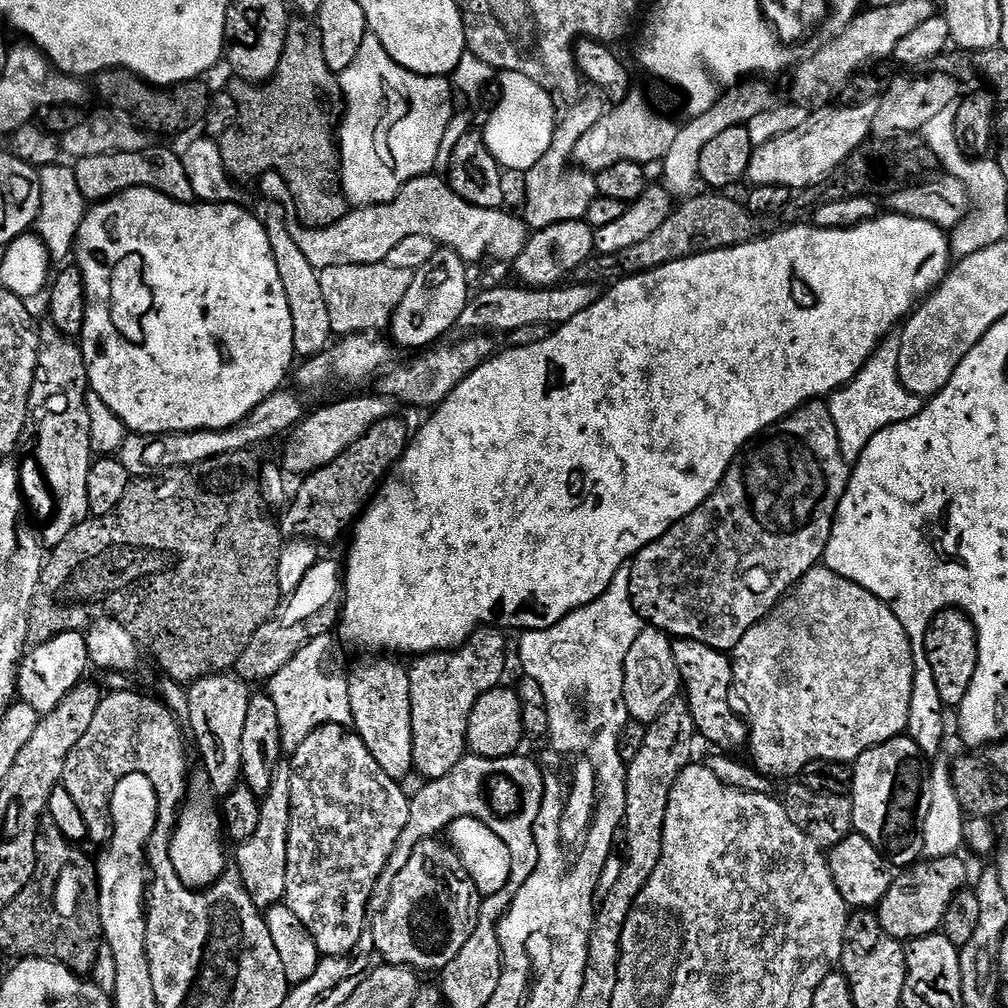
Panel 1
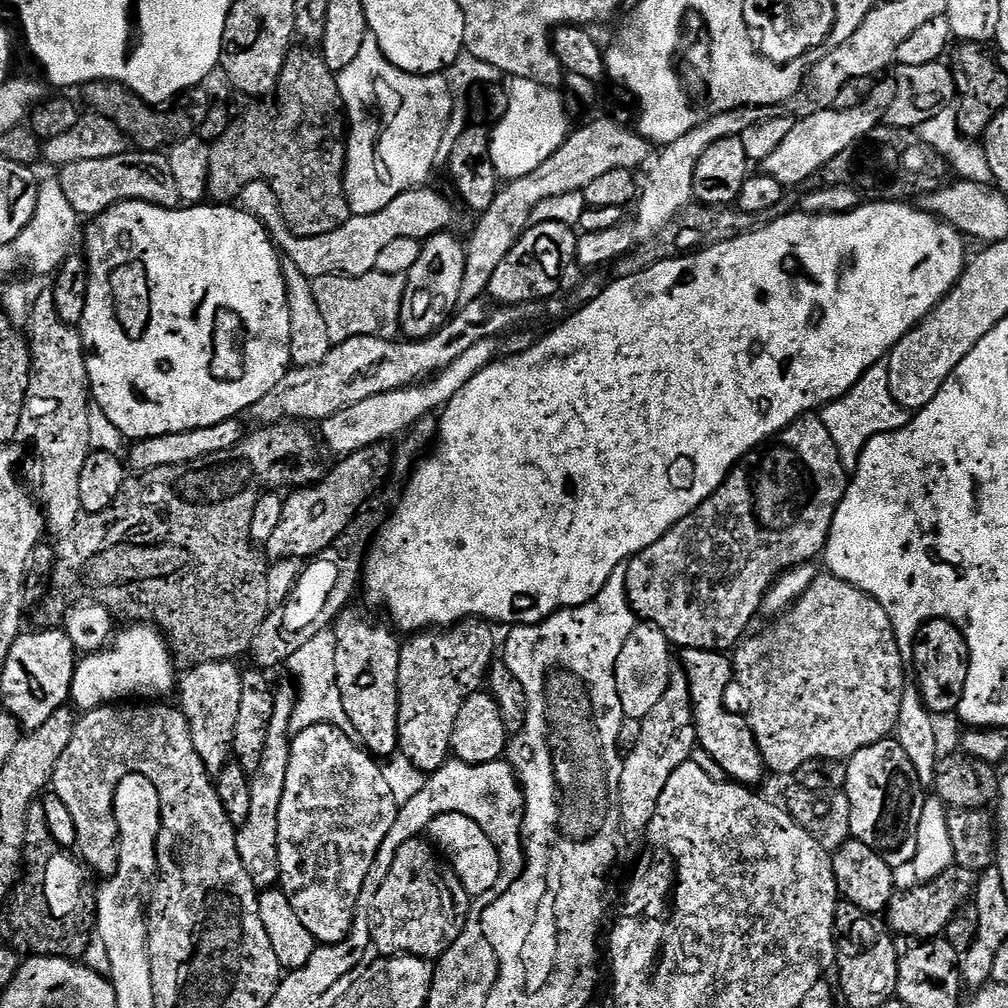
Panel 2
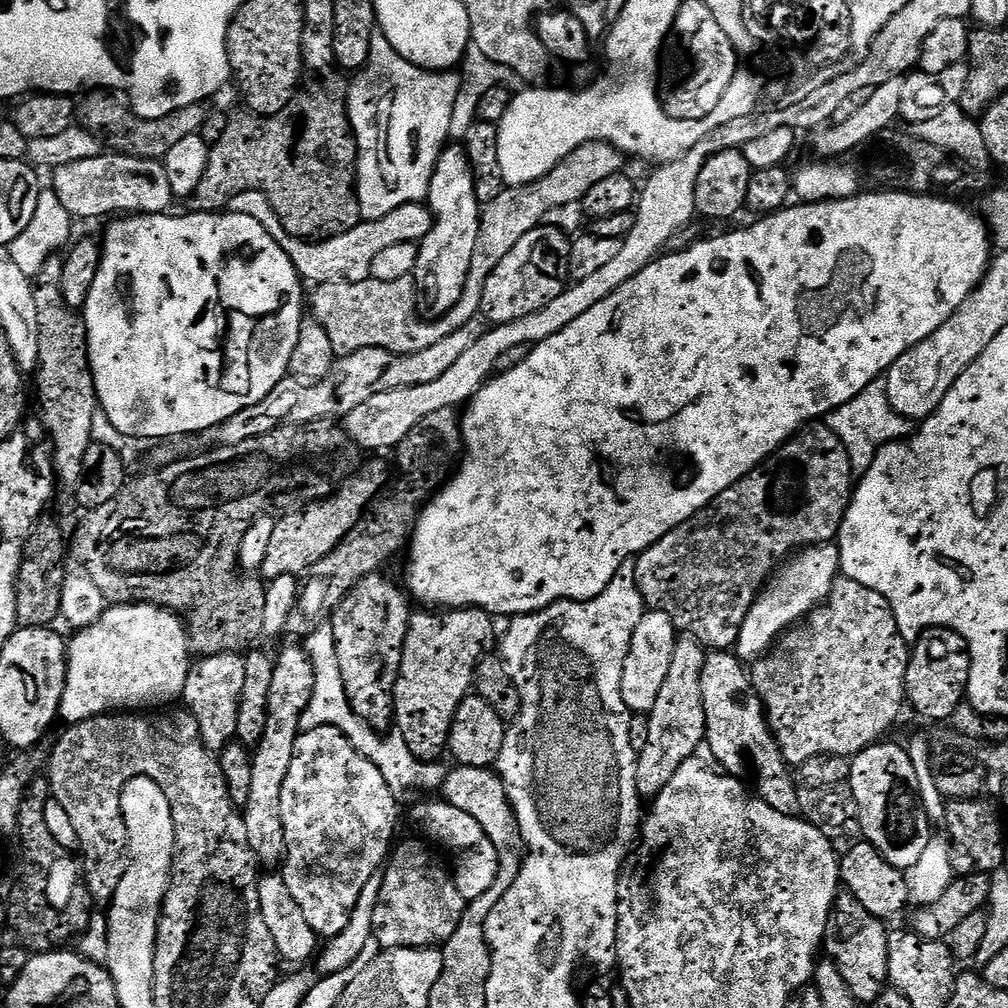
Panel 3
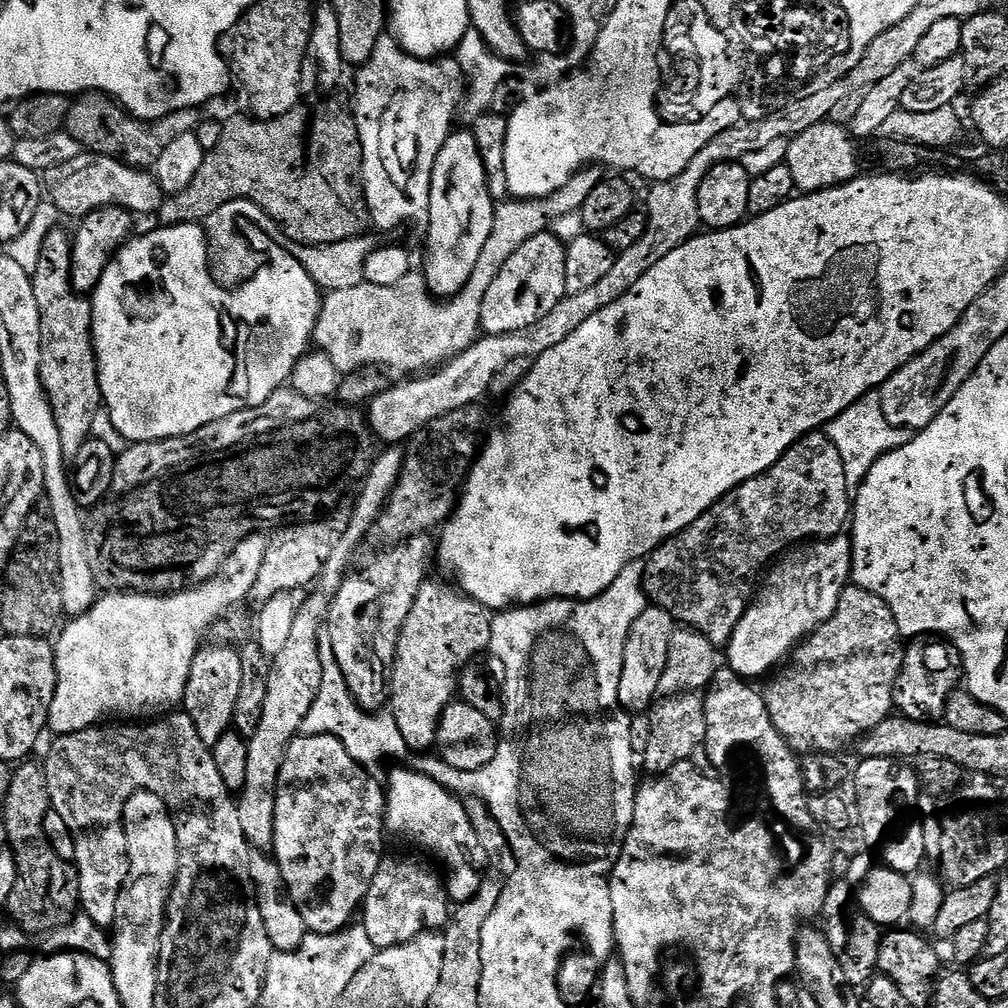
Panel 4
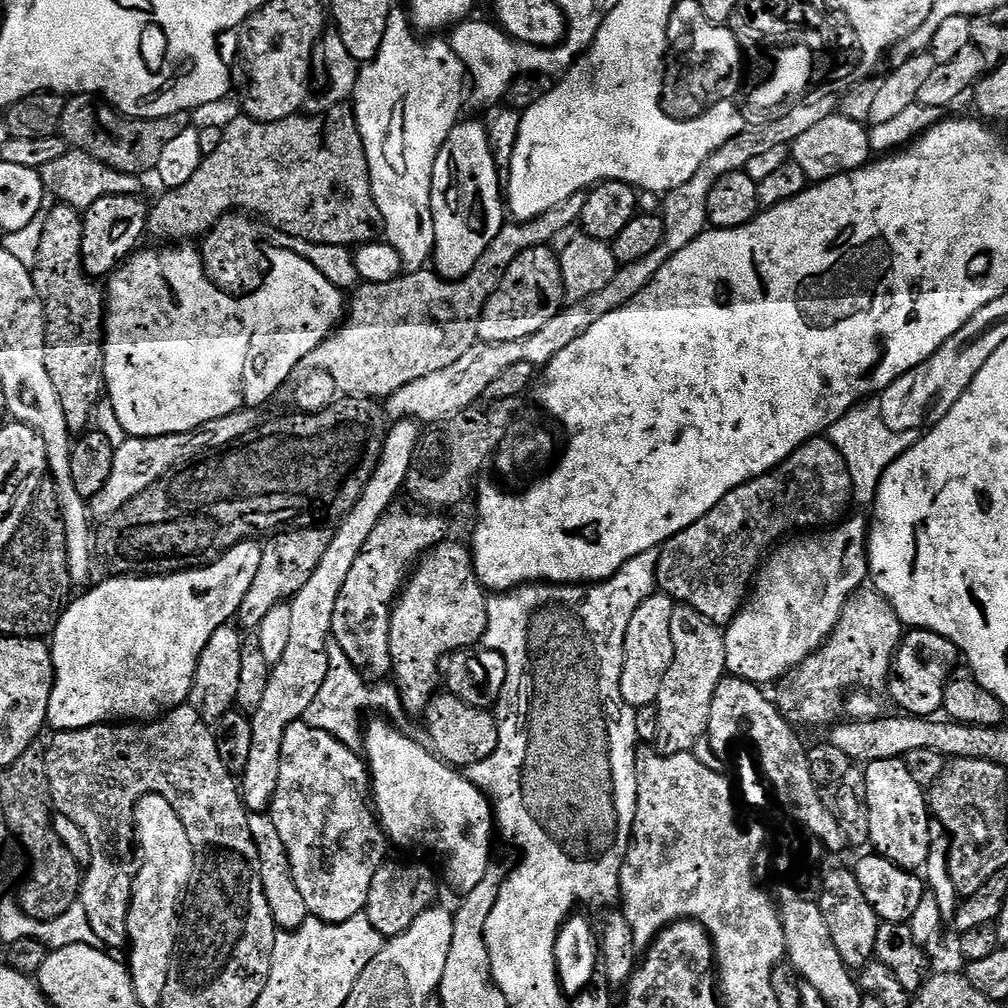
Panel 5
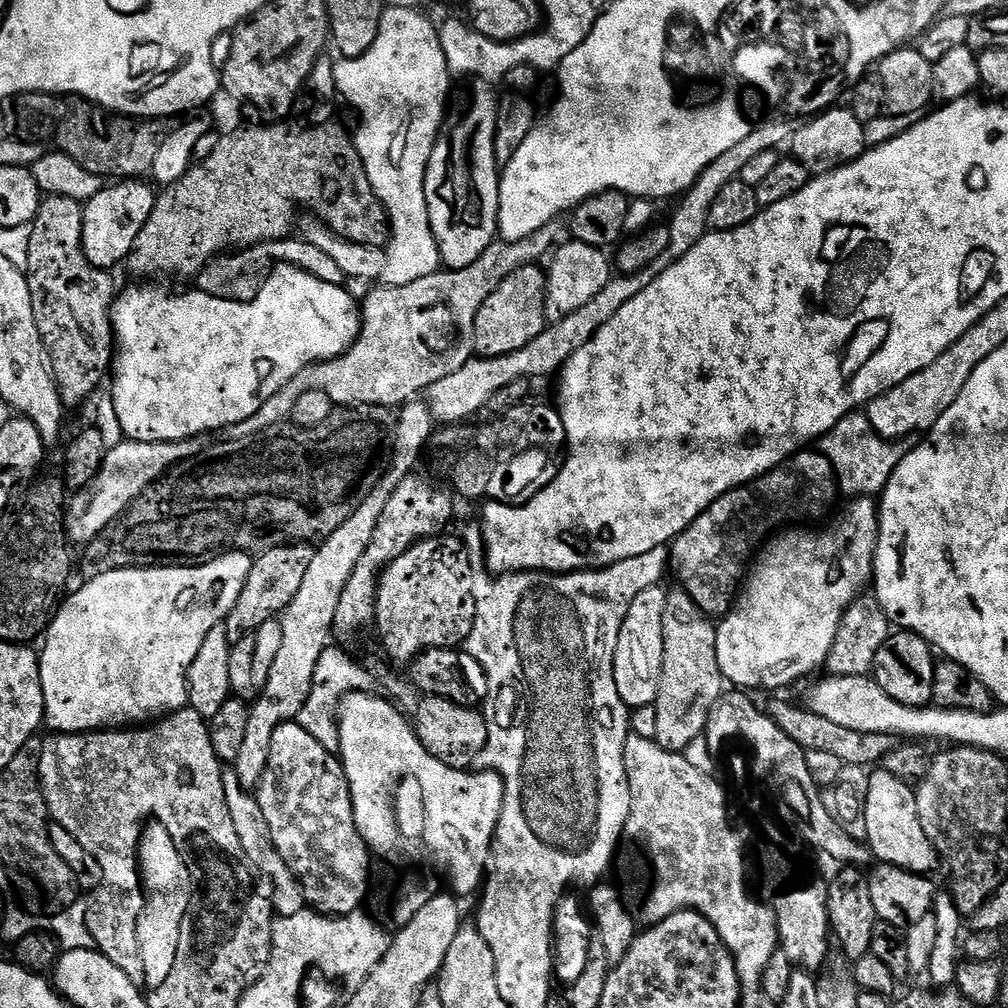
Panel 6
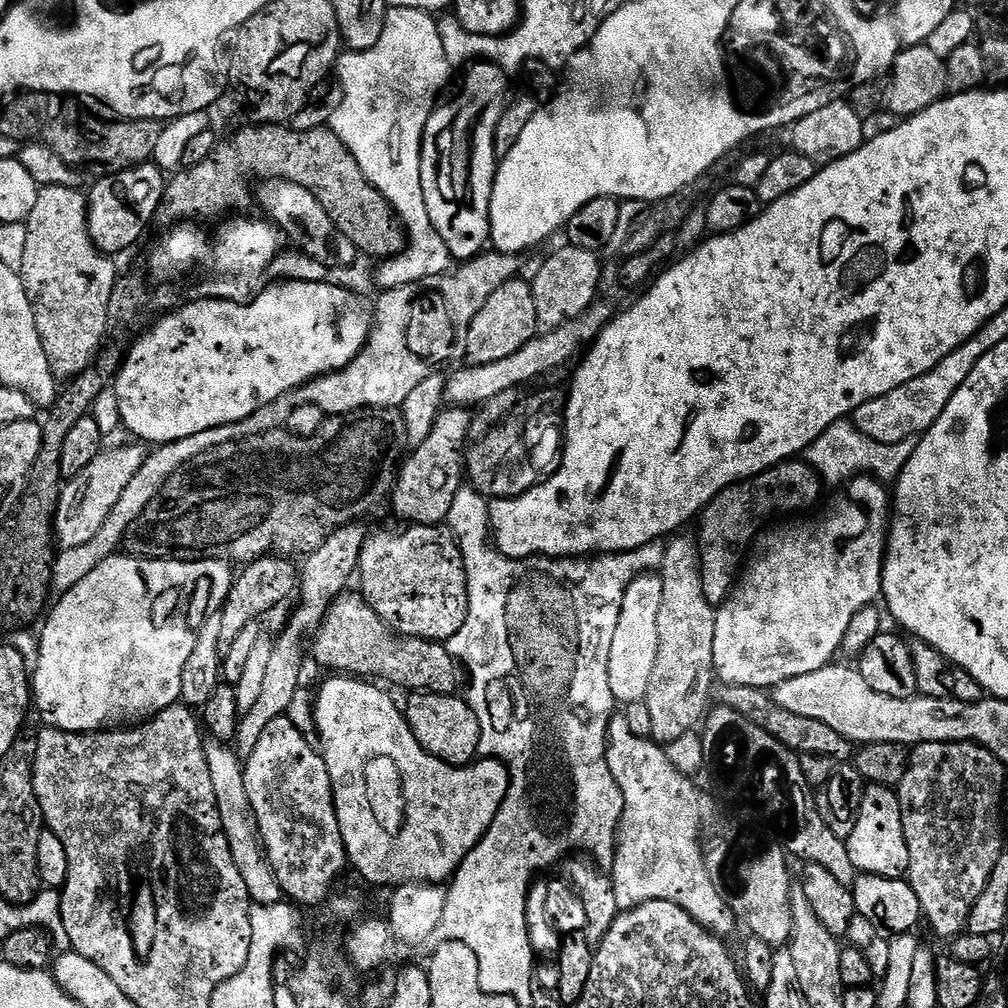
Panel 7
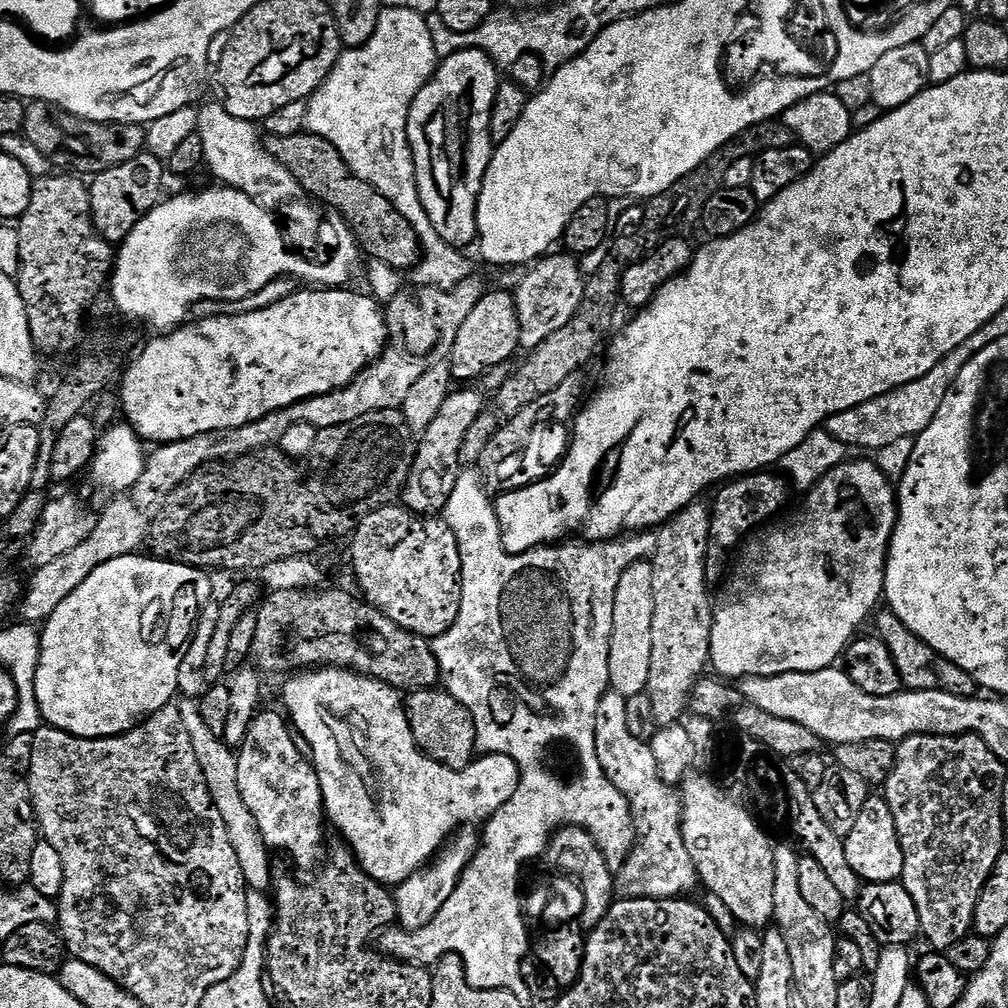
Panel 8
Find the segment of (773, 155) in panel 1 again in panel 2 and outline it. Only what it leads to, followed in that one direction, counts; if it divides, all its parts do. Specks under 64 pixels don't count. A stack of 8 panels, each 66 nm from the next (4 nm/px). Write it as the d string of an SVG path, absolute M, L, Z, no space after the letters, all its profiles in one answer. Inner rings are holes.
M891 83L888 84L878 85L873 90L872 97L861 108L823 108L821 112L804 116L801 124L800 121L793 123L790 134L786 136L782 146L778 146L778 150L774 150L770 158L763 160L763 175L778 178L778 182L785 186L800 184L803 180L804 183L811 181L816 172L822 170L822 166L826 166L826 162L838 158L842 150L860 144L868 132L878 127L896 93L895 87Z

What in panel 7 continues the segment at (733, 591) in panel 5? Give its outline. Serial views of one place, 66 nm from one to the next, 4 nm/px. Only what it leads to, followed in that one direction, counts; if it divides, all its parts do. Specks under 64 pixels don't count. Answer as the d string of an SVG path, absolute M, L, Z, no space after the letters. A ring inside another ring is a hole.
M793 458L782 464L775 464L765 472L751 476L749 480L731 484L705 506L698 520L700 573L702 590L713 606L719 606L728 599L728 594L742 571L746 553L765 525L780 518L775 516L780 516L783 512L803 513L800 512L803 508L810 507L819 498L820 488L822 489L820 475L803 459Z

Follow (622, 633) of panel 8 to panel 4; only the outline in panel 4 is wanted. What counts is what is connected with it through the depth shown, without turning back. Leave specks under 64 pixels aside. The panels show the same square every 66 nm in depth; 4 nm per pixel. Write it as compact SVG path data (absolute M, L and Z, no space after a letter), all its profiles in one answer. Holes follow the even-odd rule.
M655 606L644 609L643 614L634 622L626 638L626 650L622 662L622 678L618 682L620 704L629 714L647 713L656 700L658 682L666 670L670 654L670 638L674 631L674 621L670 613Z

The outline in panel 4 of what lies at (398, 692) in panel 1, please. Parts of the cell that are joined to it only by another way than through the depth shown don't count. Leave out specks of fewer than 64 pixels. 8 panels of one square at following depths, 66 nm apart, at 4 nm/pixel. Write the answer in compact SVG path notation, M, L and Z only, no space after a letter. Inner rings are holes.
M423 534L410 537L392 548L385 548L375 553L376 557L365 568L349 571L344 577L338 594L334 594L332 605L326 617L326 626L330 630L331 645L341 667L346 686L356 703L366 712L374 713L383 709L390 700L390 673L396 661L396 647L400 637L400 628L414 606L418 590L426 583L429 575L428 563L434 560L434 540L431 535Z

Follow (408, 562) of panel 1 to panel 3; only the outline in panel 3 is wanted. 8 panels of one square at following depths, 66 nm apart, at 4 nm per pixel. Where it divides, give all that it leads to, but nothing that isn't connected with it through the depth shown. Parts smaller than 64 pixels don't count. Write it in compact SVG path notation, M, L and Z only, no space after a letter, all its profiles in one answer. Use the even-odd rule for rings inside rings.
M864 190L845 200L820 200L817 204L800 202L795 205L797 208L785 206L779 212L773 212L771 216L757 219L755 221L757 224L752 224L749 228L740 228L737 232L728 232L725 236L714 237L713 240L701 238L691 248L685 248L683 252L669 251L653 260L651 264L647 264L638 274L634 274L634 278L630 278L630 282L618 286L618 290L614 290L614 294L610 294L610 298L602 298L602 302L598 302L598 306L593 306L590 310L586 310L586 314L581 314L574 322L570 322L570 326L566 326L566 330L558 330L558 334L535 345L532 353L524 362L514 366L513 369L493 375L487 384L484 384L472 395L471 400L463 409L463 453L454 475L427 501L420 510L415 527L412 529L410 543L406 548L406 553L408 552L408 584L406 583L406 588L411 599L415 603L416 600L420 603L417 605L427 606L432 610L481 608L483 612L496 618L499 616L508 616L507 618L529 616L531 612L540 612L544 608L549 608L558 600L593 600L598 594L602 594L602 590L606 590L606 586L610 586L614 574L618 574L618 570L623 564L629 563L640 553L645 552L652 544L657 544L666 534L670 534L670 530L682 526L692 516L697 516L710 501L718 498L718 494L722 494L722 490L726 490L731 484L738 482L746 474L750 474L750 470L754 470L759 464L764 463L773 452L777 452L781 444L787 444L805 426L827 417L838 406L850 402L850 398L858 398L858 394L862 394L862 390L866 390L866 386L870 386L870 382L881 379L892 364L898 362L898 358L902 358L902 354L906 354L908 348L918 346L918 342L930 338L930 334L934 334L934 330L938 330L938 326L942 326L942 322L946 322L946 318L950 318L954 314L954 310L958 310L958 306L962 306L962 302L966 302L966 298L980 285L980 280L988 271L990 229L975 211L972 213L970 209L963 208L962 205L955 204L952 200L943 200L945 197L940 194L917 194L895 190L868 191L872 192Z

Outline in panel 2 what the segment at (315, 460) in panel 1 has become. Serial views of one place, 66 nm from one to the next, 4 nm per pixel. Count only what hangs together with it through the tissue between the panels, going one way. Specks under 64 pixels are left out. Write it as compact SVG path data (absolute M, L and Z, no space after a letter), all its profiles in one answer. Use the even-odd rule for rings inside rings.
M483 340L478 342L478 346L470 346L470 350L462 354L462 358L458 358L429 382L399 388L393 392L374 394L374 398L366 398L366 402L357 402L355 406L346 406L346 410L338 410L338 414L319 425L323 447L325 444L330 451L337 452L337 457L343 458L371 444L391 441L391 436L399 437L412 429L423 416L431 416L437 410L443 409L444 405L452 401L454 394L458 394L487 364L497 359L497 356L497 341Z

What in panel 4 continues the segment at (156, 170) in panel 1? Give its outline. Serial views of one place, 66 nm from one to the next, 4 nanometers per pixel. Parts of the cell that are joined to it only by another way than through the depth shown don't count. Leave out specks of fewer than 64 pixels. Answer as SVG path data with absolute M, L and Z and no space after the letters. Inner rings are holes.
M81 151L78 158L62 162L62 166L49 168L42 180L47 199L58 206L61 217L83 218L99 208L125 208L127 212L159 213L166 194L160 189L155 175L143 168L132 168L109 156L98 156L95 152Z

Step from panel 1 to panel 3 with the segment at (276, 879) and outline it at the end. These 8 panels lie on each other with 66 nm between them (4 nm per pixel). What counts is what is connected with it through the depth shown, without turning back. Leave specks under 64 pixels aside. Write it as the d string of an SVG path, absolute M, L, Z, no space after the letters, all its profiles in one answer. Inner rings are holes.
M303 647L288 648L281 656L275 657L274 682L270 686L268 699L268 721L266 734L255 745L252 752L252 778L250 785L250 802L242 810L246 824L246 835L249 839L249 848L256 855L261 865L279 865L284 859L284 827L282 826L282 782L286 782L286 774L290 771L290 758L294 758L294 742L300 737L300 719L303 711L310 704L314 694L315 672L311 657Z

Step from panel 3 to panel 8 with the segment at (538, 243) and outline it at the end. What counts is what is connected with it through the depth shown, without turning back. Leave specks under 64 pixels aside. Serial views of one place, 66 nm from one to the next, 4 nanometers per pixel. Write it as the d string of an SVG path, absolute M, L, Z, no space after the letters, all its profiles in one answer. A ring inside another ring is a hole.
M485 291L478 306L470 310L466 322L462 322L458 330L458 338L452 347L450 357L452 379L456 382L479 381L487 376L491 368L496 368L500 364L508 364L511 356L520 351L520 318L516 309L515 295L511 291Z

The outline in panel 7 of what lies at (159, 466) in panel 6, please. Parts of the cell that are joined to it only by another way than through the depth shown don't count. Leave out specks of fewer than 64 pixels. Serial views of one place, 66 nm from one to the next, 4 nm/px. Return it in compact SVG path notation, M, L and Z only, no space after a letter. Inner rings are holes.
M131 443L124 444L121 448L105 447L98 454L98 458L94 458L94 462L90 462L90 466L82 470L82 474L78 474L61 487L54 529L57 545L61 549L82 546L90 542L90 538L94 538L94 534L102 530L102 522L110 518L110 510L118 506L122 490L126 490L134 474L142 470L144 460L149 456L149 449L143 443Z

